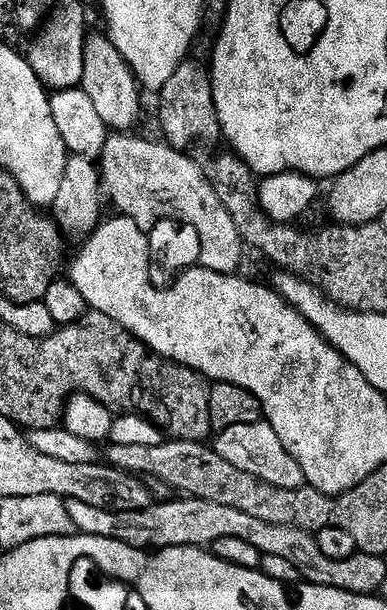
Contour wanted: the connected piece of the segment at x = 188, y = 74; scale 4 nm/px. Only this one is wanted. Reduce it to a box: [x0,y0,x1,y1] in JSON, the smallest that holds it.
[157,61,221,152]

